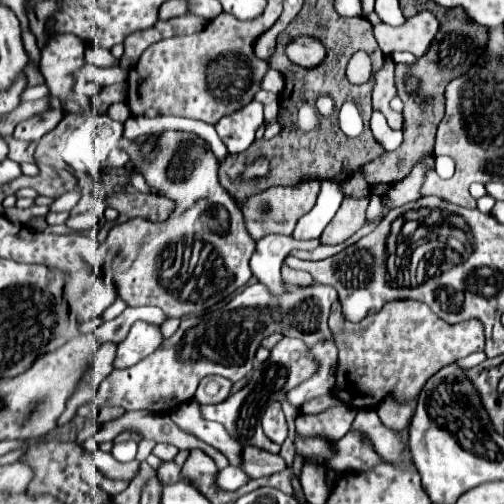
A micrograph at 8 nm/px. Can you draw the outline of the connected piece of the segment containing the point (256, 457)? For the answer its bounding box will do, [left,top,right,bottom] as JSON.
[243,447,287,479]

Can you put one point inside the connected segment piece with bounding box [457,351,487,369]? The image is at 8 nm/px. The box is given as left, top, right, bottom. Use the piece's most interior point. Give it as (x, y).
(474, 359)

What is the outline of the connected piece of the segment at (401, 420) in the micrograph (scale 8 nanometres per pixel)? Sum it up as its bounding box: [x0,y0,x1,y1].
[377,399,415,431]

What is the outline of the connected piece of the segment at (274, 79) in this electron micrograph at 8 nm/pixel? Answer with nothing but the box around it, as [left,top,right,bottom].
[261,71,283,95]

